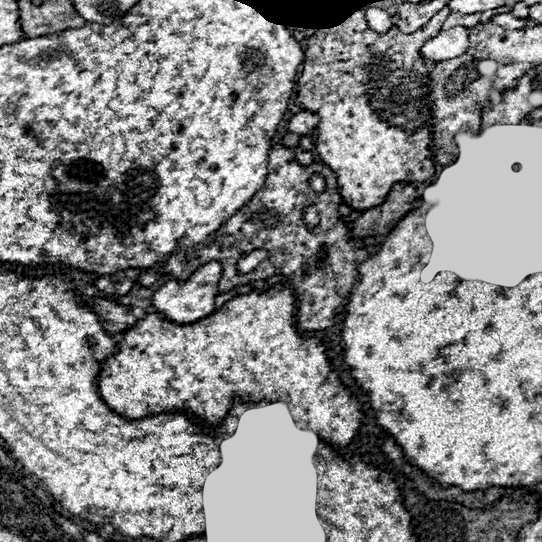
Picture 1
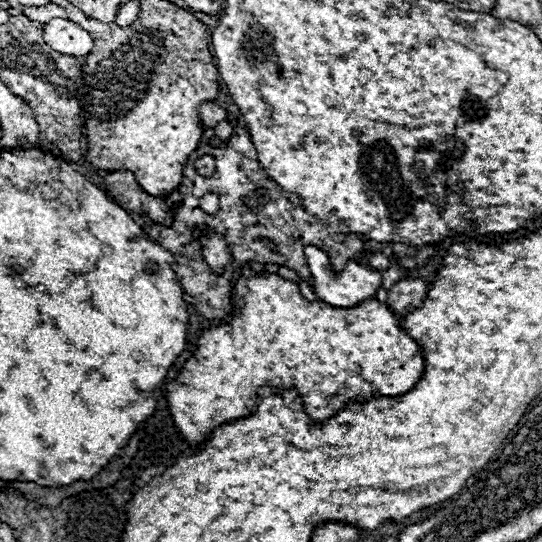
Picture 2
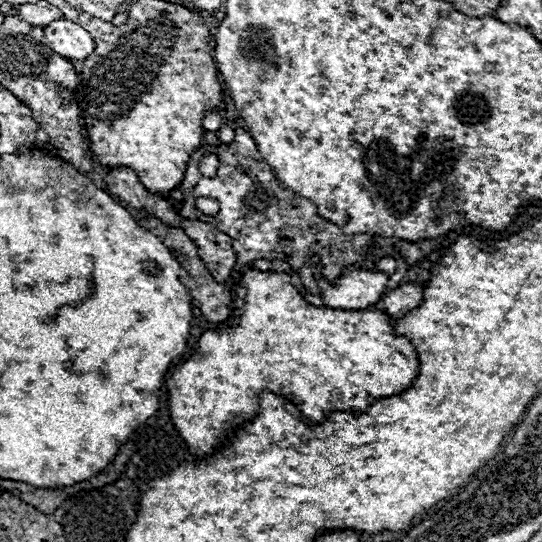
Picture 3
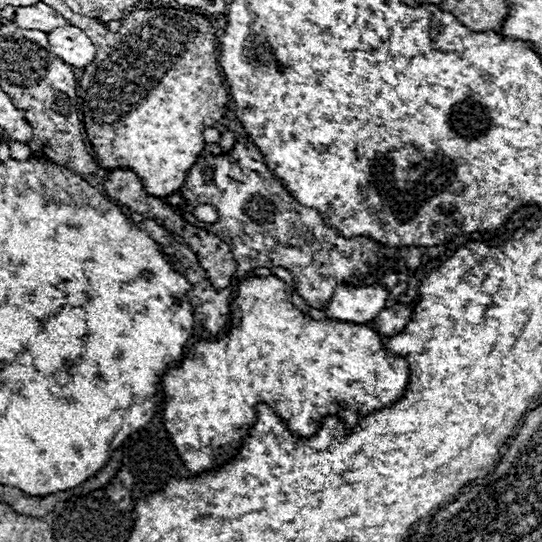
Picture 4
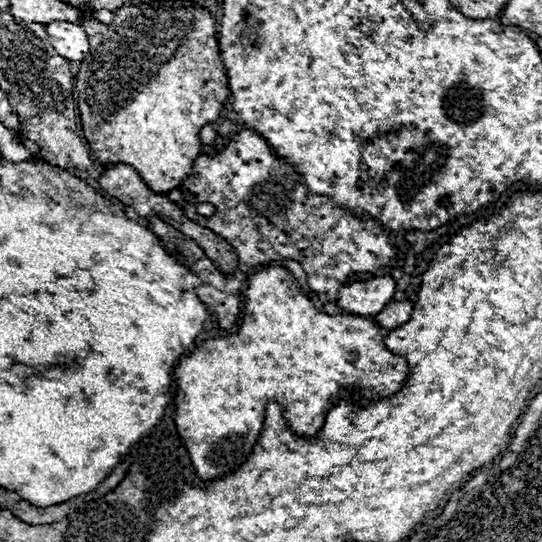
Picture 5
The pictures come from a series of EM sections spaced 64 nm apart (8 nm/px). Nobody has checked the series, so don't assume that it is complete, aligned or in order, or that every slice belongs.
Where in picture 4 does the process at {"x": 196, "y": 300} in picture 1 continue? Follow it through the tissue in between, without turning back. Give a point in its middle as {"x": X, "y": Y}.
{"x": 353, "y": 304}

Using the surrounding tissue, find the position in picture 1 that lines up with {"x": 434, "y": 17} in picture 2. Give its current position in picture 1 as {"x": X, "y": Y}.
{"x": 78, "y": 42}

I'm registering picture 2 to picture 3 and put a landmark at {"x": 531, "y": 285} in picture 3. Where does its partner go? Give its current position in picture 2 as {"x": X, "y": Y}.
{"x": 531, "y": 285}

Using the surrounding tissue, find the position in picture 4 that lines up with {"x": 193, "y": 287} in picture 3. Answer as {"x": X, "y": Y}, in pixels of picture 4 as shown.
{"x": 190, "y": 294}

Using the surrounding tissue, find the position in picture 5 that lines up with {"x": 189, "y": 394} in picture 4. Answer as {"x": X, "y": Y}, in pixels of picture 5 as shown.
{"x": 201, "y": 387}

